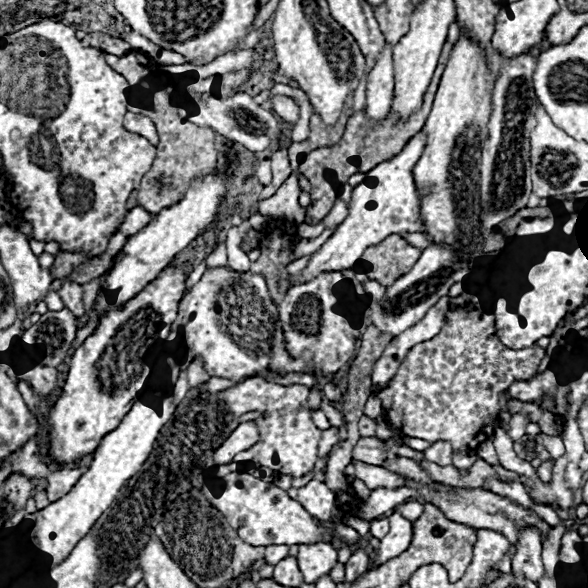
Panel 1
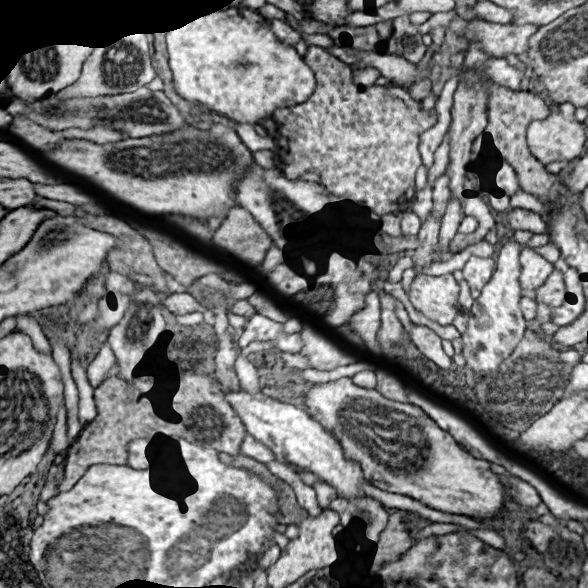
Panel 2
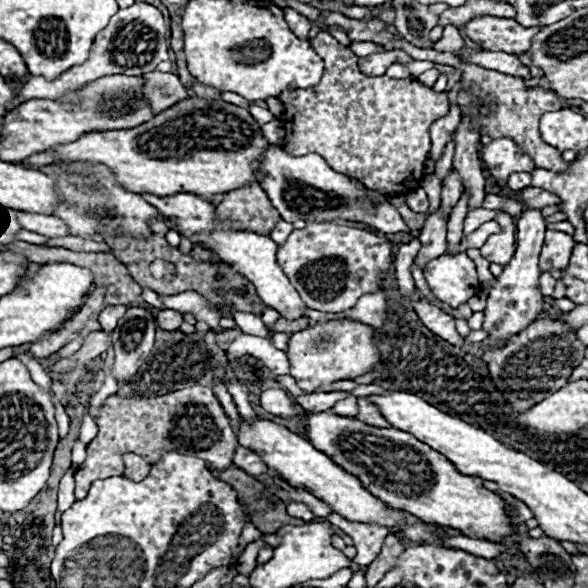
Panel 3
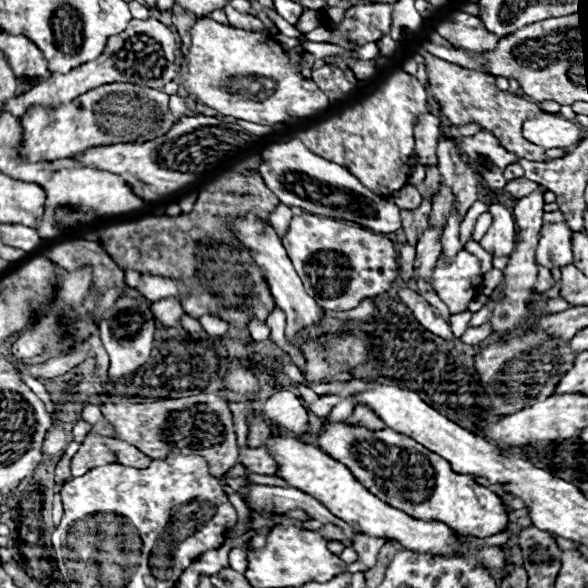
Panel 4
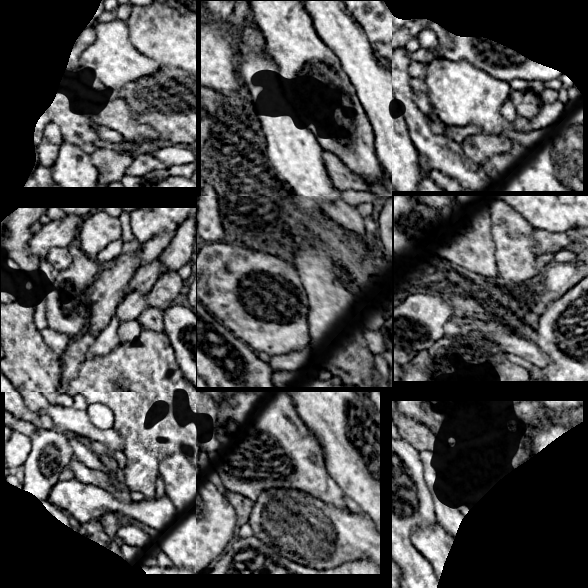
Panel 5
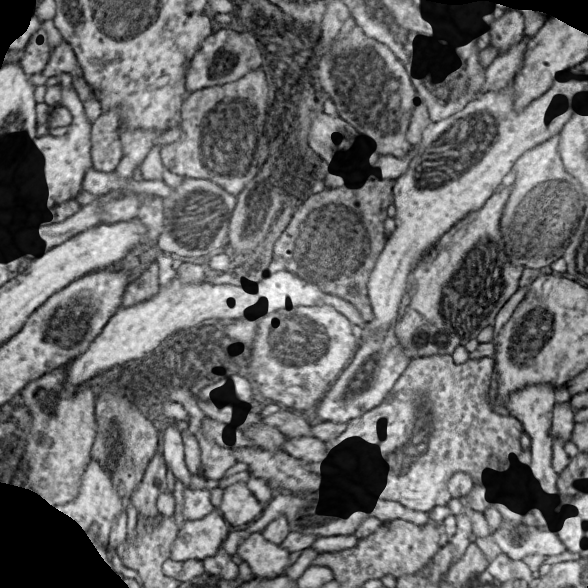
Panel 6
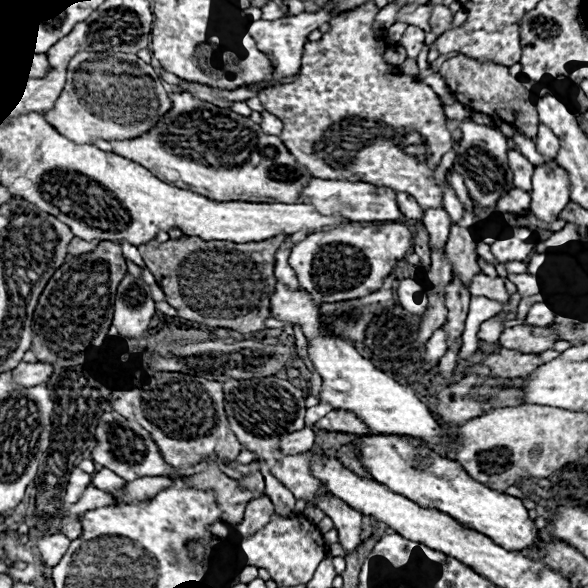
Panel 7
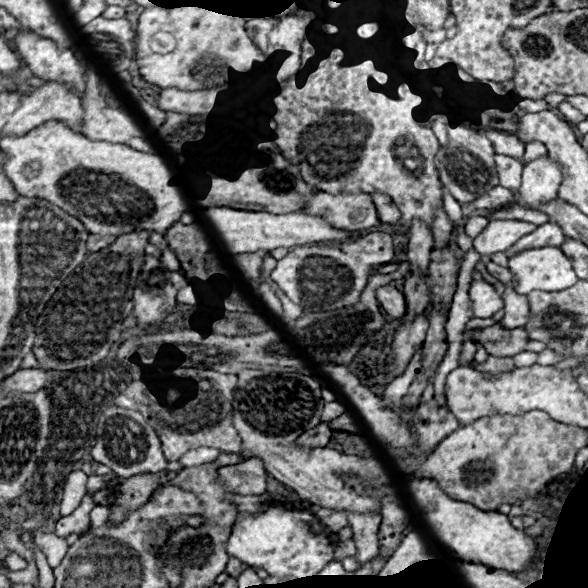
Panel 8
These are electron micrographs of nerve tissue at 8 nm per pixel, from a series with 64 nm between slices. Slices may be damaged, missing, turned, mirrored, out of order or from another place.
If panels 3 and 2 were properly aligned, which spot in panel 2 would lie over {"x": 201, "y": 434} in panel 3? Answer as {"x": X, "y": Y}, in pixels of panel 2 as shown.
{"x": 211, "y": 424}

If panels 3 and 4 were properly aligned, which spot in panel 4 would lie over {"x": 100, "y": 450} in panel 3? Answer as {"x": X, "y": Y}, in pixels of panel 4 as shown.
{"x": 96, "y": 441}

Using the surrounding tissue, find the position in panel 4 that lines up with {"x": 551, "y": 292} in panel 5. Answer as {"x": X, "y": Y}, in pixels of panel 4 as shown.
{"x": 54, "y": 425}

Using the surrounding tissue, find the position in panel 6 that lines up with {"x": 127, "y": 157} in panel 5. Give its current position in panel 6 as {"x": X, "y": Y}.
{"x": 181, "y": 490}

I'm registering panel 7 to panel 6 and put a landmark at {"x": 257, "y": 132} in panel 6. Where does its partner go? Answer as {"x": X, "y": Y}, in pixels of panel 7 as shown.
{"x": 165, "y": 389}

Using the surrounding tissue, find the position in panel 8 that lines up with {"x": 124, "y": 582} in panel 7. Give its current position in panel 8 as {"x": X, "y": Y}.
{"x": 117, "y": 580}

